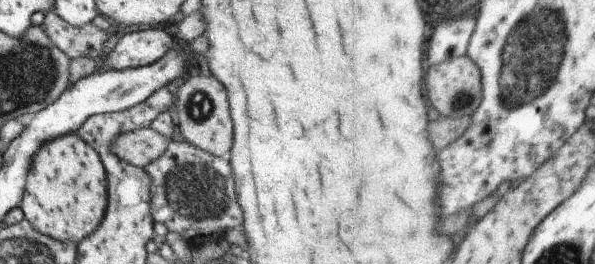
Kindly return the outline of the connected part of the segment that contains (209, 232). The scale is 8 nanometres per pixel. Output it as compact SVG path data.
M170 141L155 161L142 170L150 177L150 214L168 231L179 233L192 246L217 241L225 229L239 229L241 211L235 203L233 177L227 161L187 142Z

